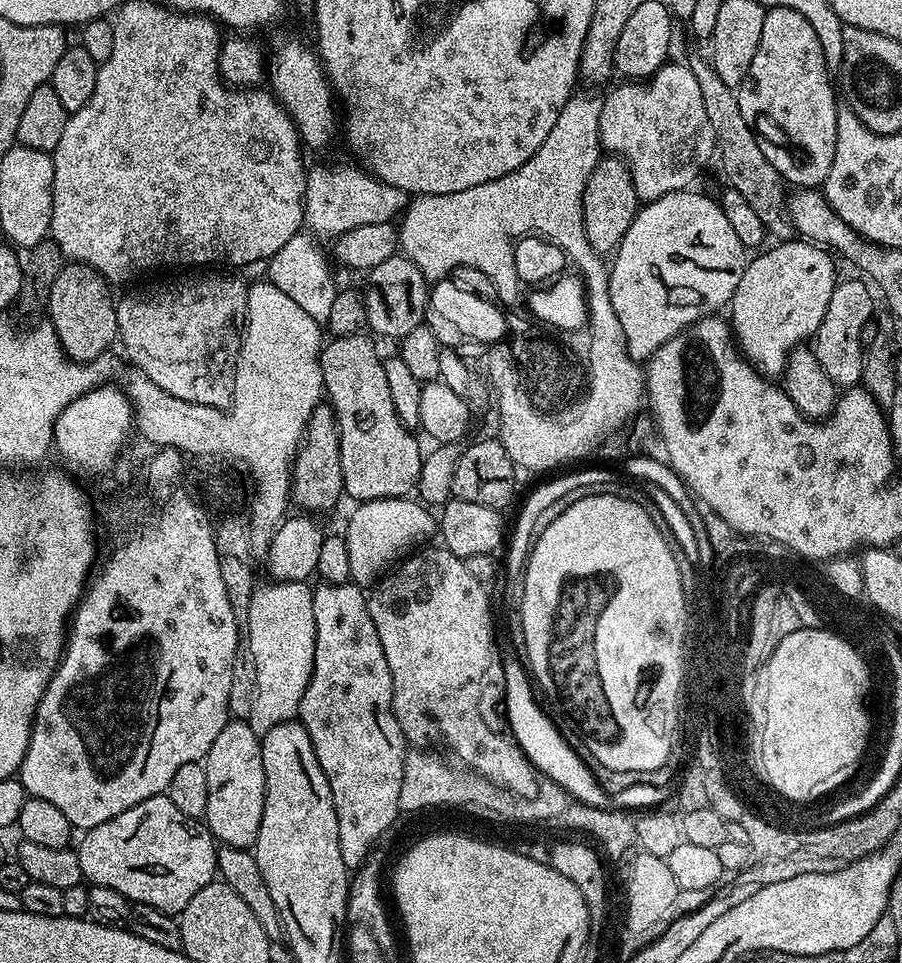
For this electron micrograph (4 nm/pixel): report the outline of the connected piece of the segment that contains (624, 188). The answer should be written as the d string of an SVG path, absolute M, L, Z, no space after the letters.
M617 156L601 157L587 180L583 194L583 224L586 238L597 254L606 256L619 247L638 211L639 202L627 164Z

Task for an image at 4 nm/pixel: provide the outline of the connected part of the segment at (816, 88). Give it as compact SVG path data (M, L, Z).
M770 8L762 25L761 41L744 81L739 84L740 109L750 122L764 115L784 131L784 136L796 148L804 151L804 164L792 164L788 152L768 152L768 160L789 185L812 190L823 185L834 162L834 142L838 138L838 92L824 60L822 42L814 34L814 26L789 8Z

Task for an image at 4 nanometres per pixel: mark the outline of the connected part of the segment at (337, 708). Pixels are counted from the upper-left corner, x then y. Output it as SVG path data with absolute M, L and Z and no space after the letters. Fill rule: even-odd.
M320 582L317 585L312 588L316 627L314 670L306 694L302 694L298 720L310 734L314 754L318 754L318 762L330 782L330 794L338 814L338 846L342 850L342 862L349 870L355 870L364 865L368 855L377 847L380 835L395 822L396 816L401 815L398 794L402 794L406 741L392 709L390 666L374 618L370 618L365 589L351 582Z

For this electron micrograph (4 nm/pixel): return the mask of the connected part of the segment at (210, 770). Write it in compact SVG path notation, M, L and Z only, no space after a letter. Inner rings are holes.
M229 719L228 725L222 730L222 734L218 734L218 738L214 738L214 746L210 746L208 755L204 757L202 763L206 770L206 790L208 797L206 798L206 810L202 817L203 823L208 825L209 832L221 845L231 846L233 848L251 849L258 838L258 826L262 826L262 810L264 809L264 771L262 770L262 750L260 749L261 737L254 734L254 730L243 719Z

